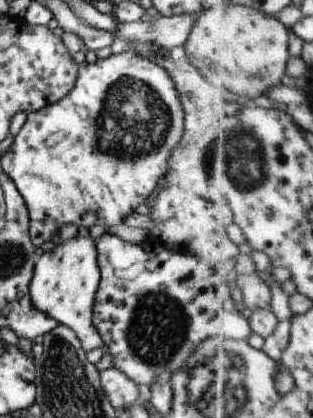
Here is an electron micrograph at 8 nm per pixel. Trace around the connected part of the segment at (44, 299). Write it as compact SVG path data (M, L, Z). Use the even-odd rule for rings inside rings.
M75 236L63 240L58 246L44 247L41 256L33 264L33 272L28 285L31 304L55 320L56 325L69 328L85 353L93 348L101 348L101 338L91 326L91 308L99 283L99 268L96 262L96 246L89 237Z

